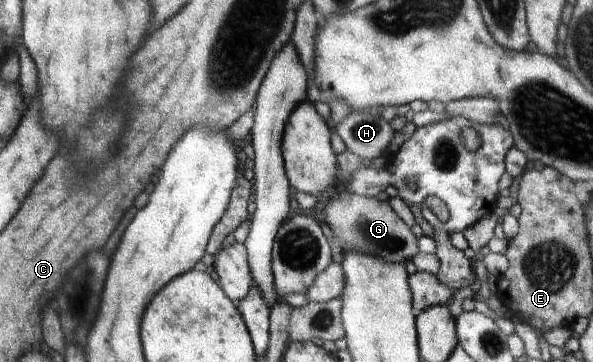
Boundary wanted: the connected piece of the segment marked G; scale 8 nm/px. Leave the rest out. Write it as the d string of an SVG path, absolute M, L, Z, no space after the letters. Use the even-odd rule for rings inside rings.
M342 189L338 197L325 207L324 221L330 227L334 238L340 244L342 253L374 253L388 263L406 264L418 254L416 237L410 227L390 209L388 201L378 201L376 197L347 192Z

